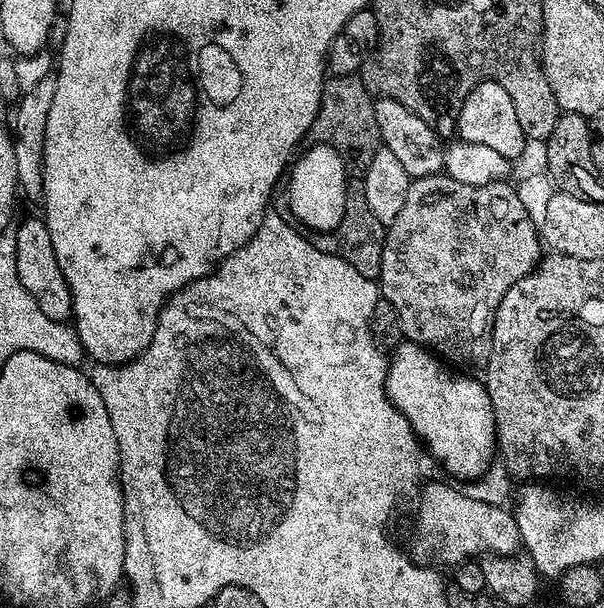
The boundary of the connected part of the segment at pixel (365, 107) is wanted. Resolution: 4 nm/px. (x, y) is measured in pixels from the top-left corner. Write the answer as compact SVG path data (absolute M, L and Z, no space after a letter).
M339 74L327 77L322 84L320 108L316 112L316 120L312 120L312 128L302 138L301 146L308 144L324 144L342 152L340 162L344 166L368 166L372 164L372 156L380 149L375 99L362 83L358 74Z

